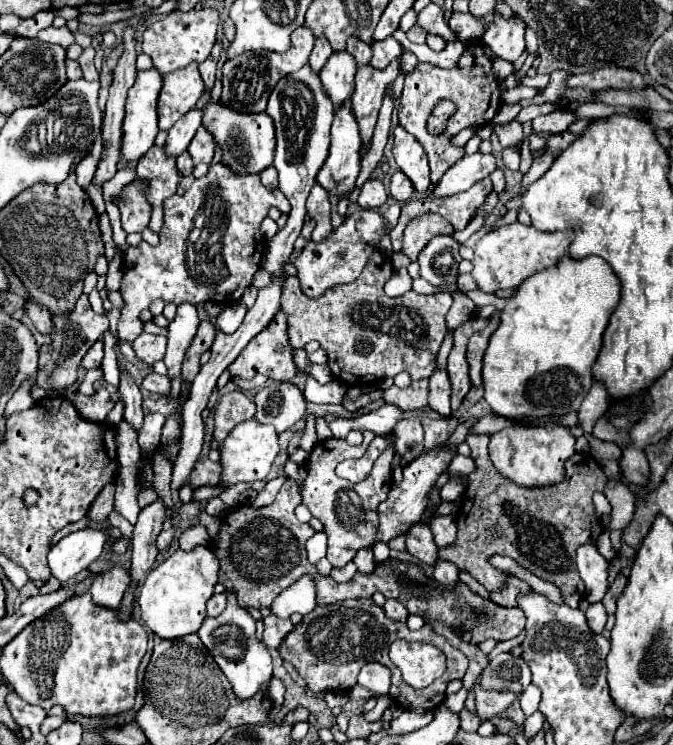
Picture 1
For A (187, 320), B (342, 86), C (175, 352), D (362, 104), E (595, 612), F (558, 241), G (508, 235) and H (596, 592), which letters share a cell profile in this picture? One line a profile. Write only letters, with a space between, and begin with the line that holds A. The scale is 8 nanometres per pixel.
A C
B
D
E
F G
H

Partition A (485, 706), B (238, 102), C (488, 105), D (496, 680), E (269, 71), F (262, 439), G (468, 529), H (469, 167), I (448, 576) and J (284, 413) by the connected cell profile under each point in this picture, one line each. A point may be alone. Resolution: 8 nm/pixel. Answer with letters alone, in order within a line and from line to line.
A
B E
C
D
F
G
H
I
J

